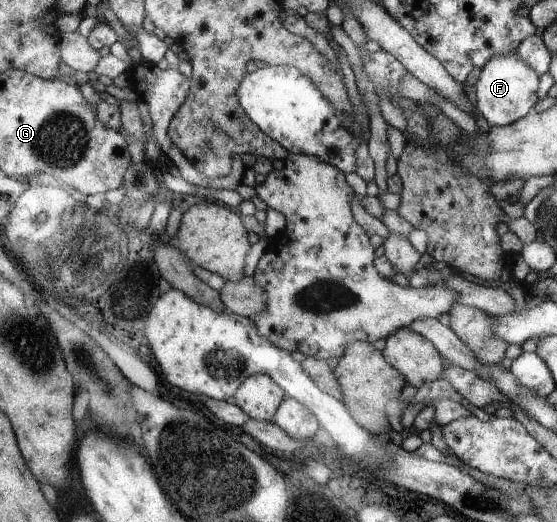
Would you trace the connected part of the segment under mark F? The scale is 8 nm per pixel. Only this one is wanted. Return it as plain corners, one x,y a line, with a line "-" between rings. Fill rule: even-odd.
519,50
493,56
479,72
480,76
475,84
475,107
491,126
515,123
531,113
533,106
539,101
541,75
520,58

